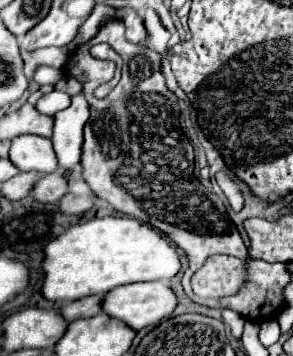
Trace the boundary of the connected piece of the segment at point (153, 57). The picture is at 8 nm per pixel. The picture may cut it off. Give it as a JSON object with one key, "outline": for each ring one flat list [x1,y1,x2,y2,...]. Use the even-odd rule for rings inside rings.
{"outline":[[111,19,111,23,103,25,89,43,83,43,71,55,75,55,75,63,67,69,67,75,81,81,91,109,81,155,83,179,93,193,99,199,105,199,115,211,135,217,141,223,149,223,185,251,189,269,181,283,189,299,195,301,189,279,205,259,213,253,247,257,247,247,243,245,237,227,227,217,221,199,205,189,193,175,193,147,181,131,177,97,165,85,157,53,129,43,123,33,123,21],[97,43,109,43,123,57,123,77,105,99,93,97,97,85,91,77,89,49]]}

